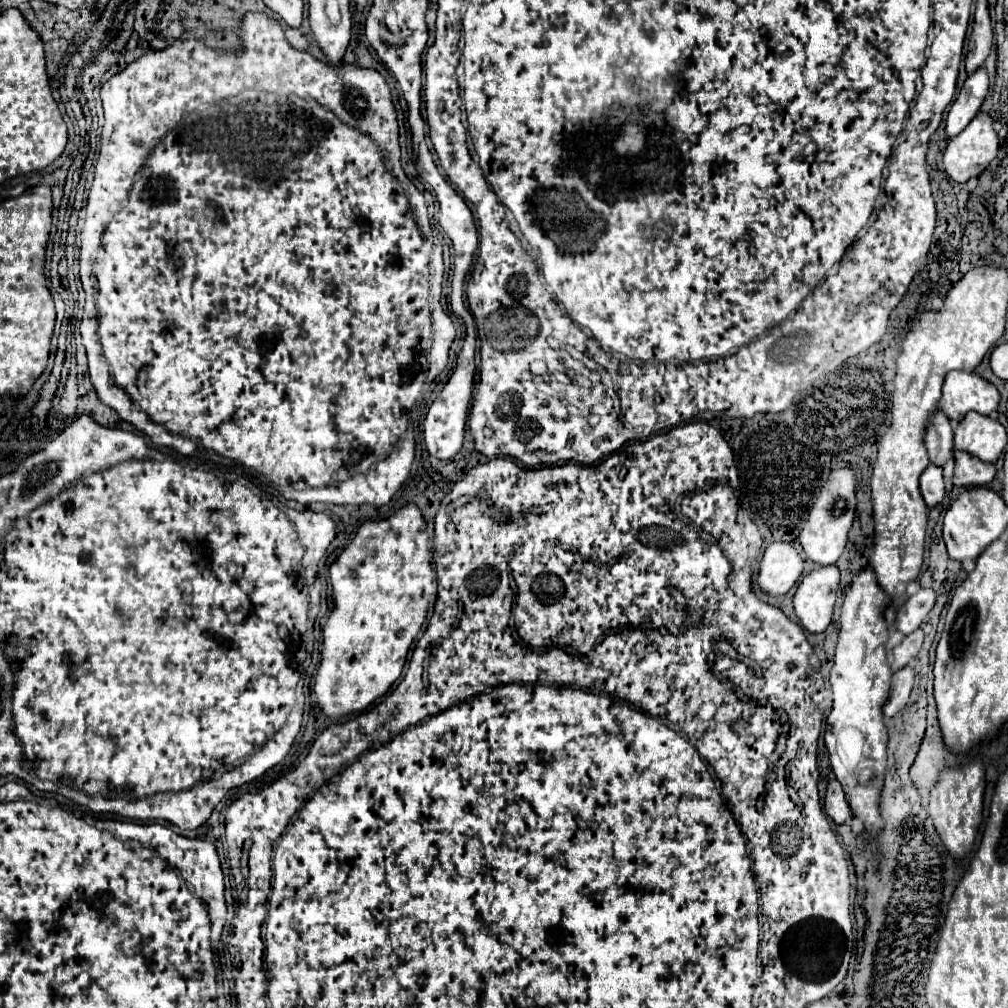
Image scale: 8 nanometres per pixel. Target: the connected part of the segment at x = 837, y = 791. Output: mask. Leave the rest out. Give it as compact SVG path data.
M829 779L827 783L827 791L825 791L825 805L823 805L825 813L835 821L835 823L845 823L851 817L849 805L845 801L845 793L843 787L837 779Z

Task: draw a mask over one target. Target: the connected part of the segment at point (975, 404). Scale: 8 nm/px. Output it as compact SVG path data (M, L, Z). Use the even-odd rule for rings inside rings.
M949 373L943 385L939 409L951 419L961 421L969 411L993 415L999 407L1001 393L977 373Z

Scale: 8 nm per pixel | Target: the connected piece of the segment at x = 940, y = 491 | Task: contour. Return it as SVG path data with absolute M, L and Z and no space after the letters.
M929 465L925 473L921 475L921 493L929 507L937 507L945 497L945 485L943 485L943 469Z

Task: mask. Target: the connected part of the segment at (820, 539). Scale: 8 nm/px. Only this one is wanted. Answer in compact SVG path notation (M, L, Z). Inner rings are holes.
M835 469L829 473L813 509L809 511L809 519L805 527L801 529L799 543L805 549L807 557L815 561L817 565L833 565L847 545L847 533L853 525L855 517L855 505L857 505L857 475L853 469ZM835 509L843 509L839 515L835 515Z

